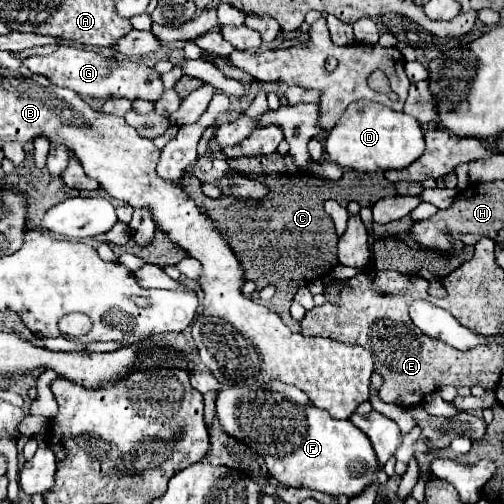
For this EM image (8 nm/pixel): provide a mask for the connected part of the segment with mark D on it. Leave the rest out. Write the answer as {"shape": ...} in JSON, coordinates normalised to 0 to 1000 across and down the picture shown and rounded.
{"shape":[[[716,198],[688,210],[685,226],[653,262],[645,278],[645,298],[657,321],[681,333],[712,341],[768,341],[796,337],[823,321],[843,298],[843,278],[839,258],[819,230],[804,222],[784,222],[752,202]]]}

